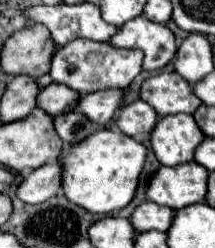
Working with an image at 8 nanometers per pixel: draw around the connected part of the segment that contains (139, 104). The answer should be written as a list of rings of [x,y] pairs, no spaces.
[[[136,100],[120,108],[120,116],[116,124],[124,134],[140,136],[140,134],[150,134],[152,128],[156,126],[156,120],[158,120],[158,114],[142,100]]]

